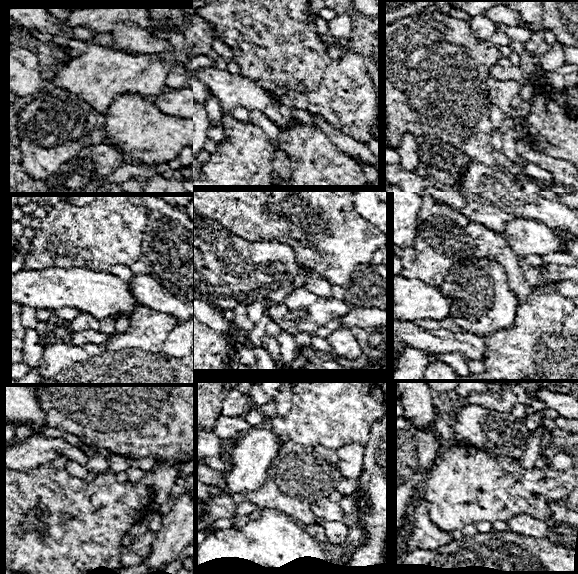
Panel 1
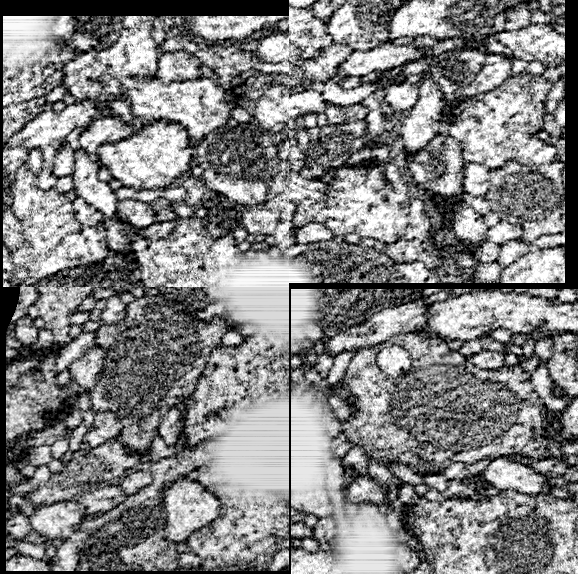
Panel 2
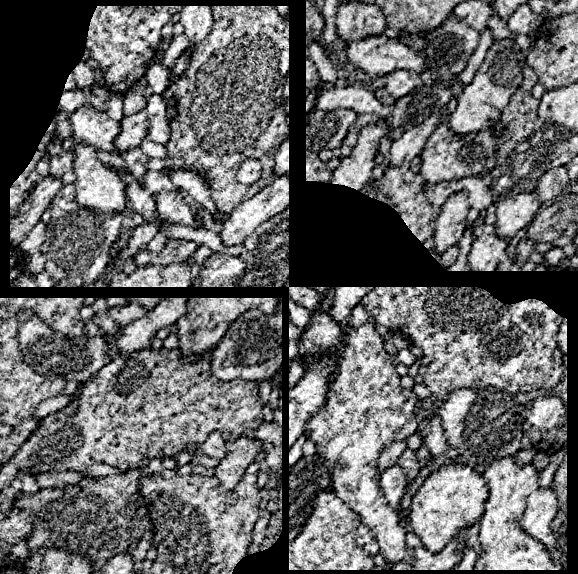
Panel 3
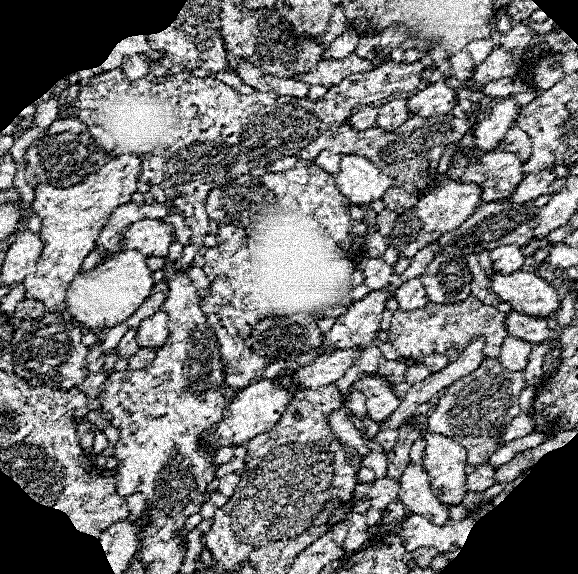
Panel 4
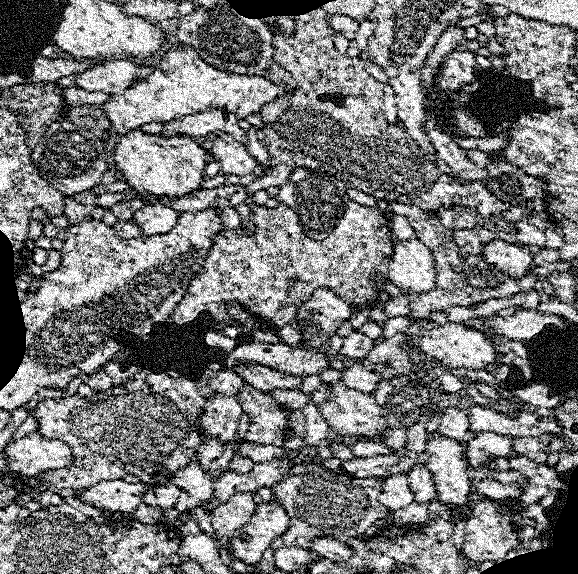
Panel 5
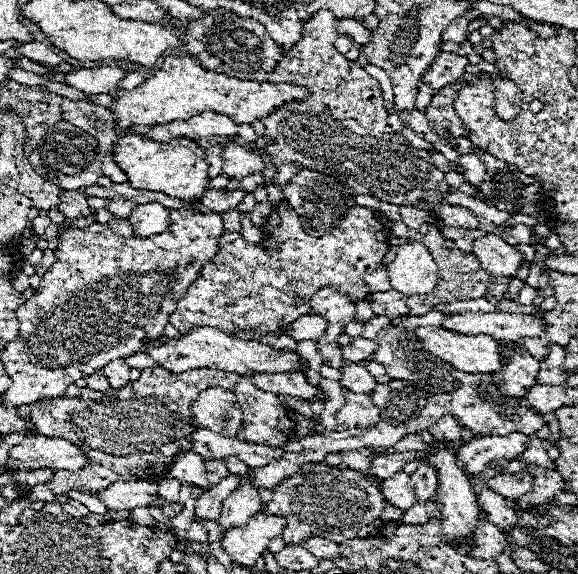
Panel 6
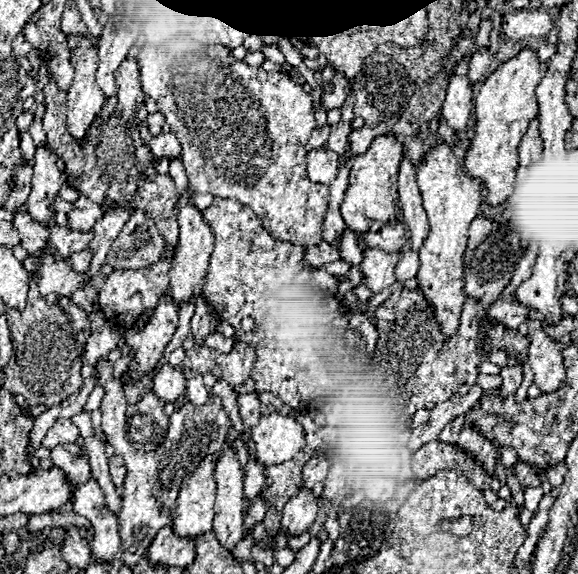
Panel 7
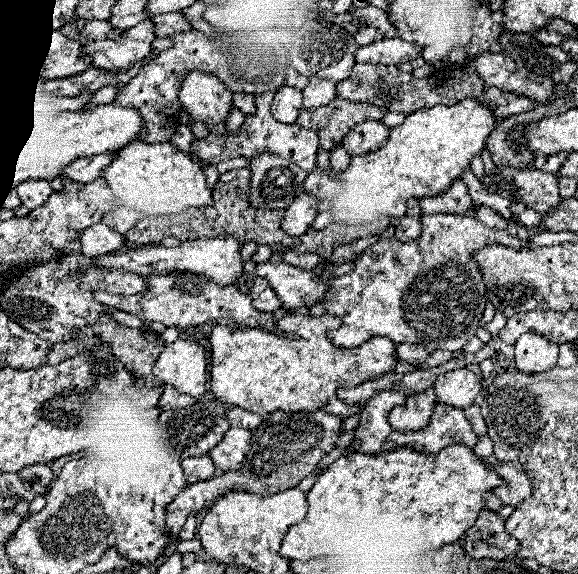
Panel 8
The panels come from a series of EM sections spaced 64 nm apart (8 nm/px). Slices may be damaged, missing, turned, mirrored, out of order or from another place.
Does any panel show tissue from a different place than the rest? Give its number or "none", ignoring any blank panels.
8

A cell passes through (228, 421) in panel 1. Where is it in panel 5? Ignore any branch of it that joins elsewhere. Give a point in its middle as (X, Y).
(238, 465)

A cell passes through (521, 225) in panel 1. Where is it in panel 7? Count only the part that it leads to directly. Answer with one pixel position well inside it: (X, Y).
(297, 515)

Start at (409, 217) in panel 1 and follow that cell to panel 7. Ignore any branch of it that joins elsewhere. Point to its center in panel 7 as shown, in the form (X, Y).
(277, 439)

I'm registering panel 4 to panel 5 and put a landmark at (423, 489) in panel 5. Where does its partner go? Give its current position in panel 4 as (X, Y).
(530, 330)

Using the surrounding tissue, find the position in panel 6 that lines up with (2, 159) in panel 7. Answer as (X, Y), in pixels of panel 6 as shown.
(126, 539)

